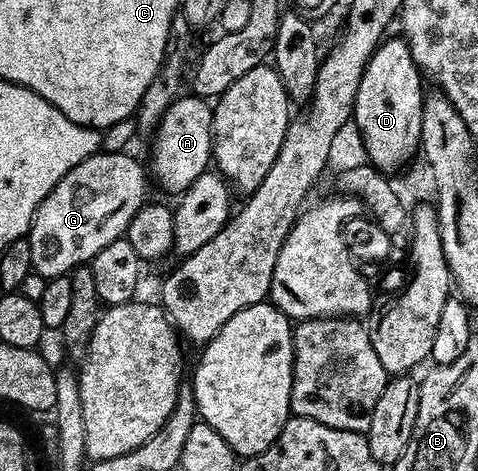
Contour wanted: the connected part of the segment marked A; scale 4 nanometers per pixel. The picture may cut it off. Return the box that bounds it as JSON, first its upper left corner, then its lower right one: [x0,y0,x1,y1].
[150,95,213,195]

